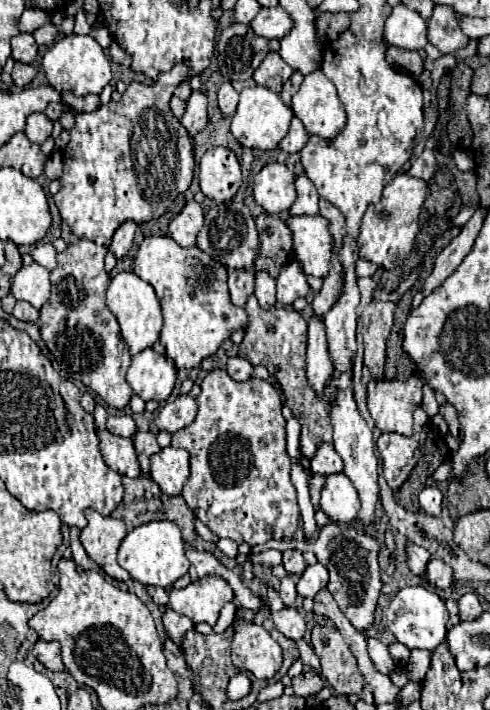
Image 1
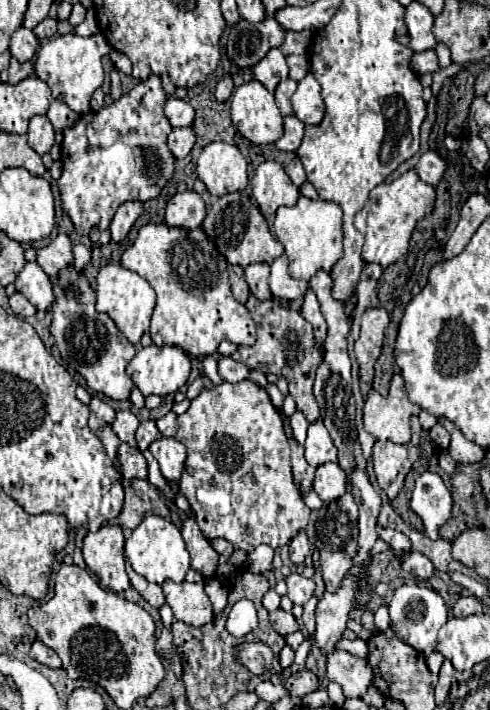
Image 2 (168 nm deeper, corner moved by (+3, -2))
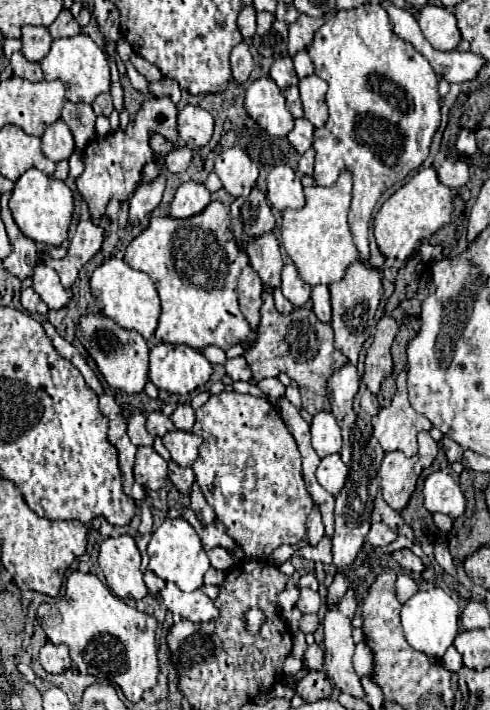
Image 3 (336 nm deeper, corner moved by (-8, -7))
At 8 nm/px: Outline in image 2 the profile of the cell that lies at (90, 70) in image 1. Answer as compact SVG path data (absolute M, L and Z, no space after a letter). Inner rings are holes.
M66 34L66 36L54 36L46 42L42 42L38 58L36 58L36 76L44 80L54 98L68 104L70 110L78 114L90 112L90 98L94 90L98 90L104 82L104 68L102 68L102 56L110 54L112 46L106 42L102 34L94 34L88 38L82 38L78 34Z

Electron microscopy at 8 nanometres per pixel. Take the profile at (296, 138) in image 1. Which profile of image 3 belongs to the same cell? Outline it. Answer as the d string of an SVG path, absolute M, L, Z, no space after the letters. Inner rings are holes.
M295 119L295 127L291 129L291 133L287 137L299 153L305 153L313 143L313 131L315 131L315 127L307 119Z

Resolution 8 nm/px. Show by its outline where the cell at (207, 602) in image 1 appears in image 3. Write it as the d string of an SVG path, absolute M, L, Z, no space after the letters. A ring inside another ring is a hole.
M165 583L165 587L157 593L157 599L163 607L167 607L171 613L181 615L189 621L211 621L219 615L217 607L213 605L213 601L201 591L191 591L191 593L183 593L177 585L173 583Z

